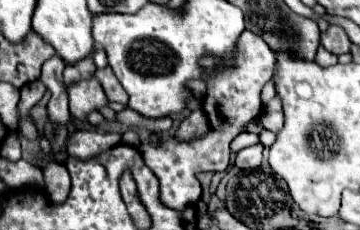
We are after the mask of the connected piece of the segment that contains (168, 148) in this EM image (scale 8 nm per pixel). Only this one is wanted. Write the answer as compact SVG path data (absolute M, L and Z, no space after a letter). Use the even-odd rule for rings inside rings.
M244 30L236 42L236 50L232 56L202 56L200 64L206 76L206 94L203 107L212 107L207 112L210 123L208 134L194 138L194 140L178 140L170 136L170 140L162 142L160 146L150 146L150 170L160 180L160 202L174 210L184 210L192 206L201 198L201 184L196 178L198 172L220 172L228 168L230 160L230 142L240 134L246 132L248 122L258 120L262 114L262 86L274 74L274 52L266 48L266 42L252 32ZM220 66L224 66L220 70Z

